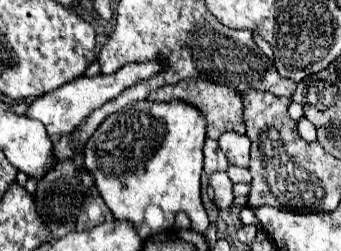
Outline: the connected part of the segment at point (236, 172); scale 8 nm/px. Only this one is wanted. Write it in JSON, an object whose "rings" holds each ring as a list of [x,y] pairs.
{"rings":[[[230,166],[226,172],[228,172],[228,176],[230,176],[232,182],[250,182],[250,172],[246,168]]]}

